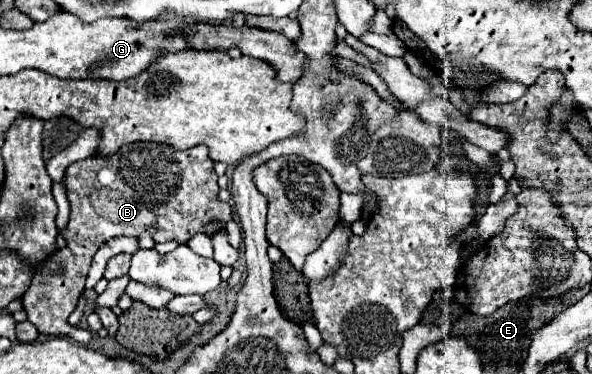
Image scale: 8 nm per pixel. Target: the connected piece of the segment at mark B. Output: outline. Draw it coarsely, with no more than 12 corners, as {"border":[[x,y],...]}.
{"border":[[122,145],[66,169],[66,247],[22,297],[42,335],[112,237],[188,243],[232,219],[206,145]]}

